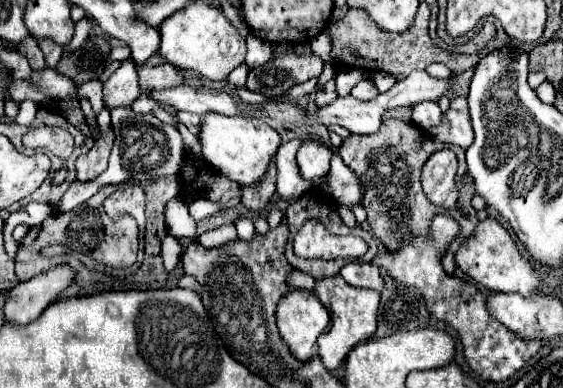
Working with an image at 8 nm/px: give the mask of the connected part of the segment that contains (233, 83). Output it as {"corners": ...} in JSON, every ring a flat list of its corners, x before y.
{"corners":[[238,67,238,69,234,69,232,73,228,73,228,77,226,77,226,81,228,81,228,85,232,87,232,89,238,89,238,87,246,87,246,77,248,77,248,73,244,73,244,69,240,71,242,67]]}

